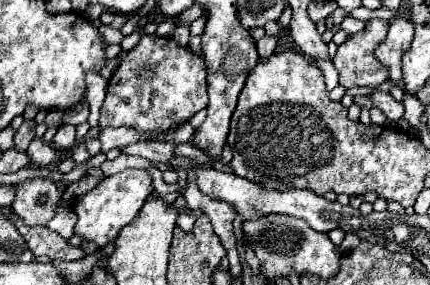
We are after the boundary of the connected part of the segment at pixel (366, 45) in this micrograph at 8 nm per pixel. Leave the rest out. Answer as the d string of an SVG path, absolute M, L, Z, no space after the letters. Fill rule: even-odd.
M368 20L362 32L348 36L348 40L338 46L332 62L340 74L340 86L376 88L390 78L388 68L374 54L376 46L386 38L388 26L386 20Z

